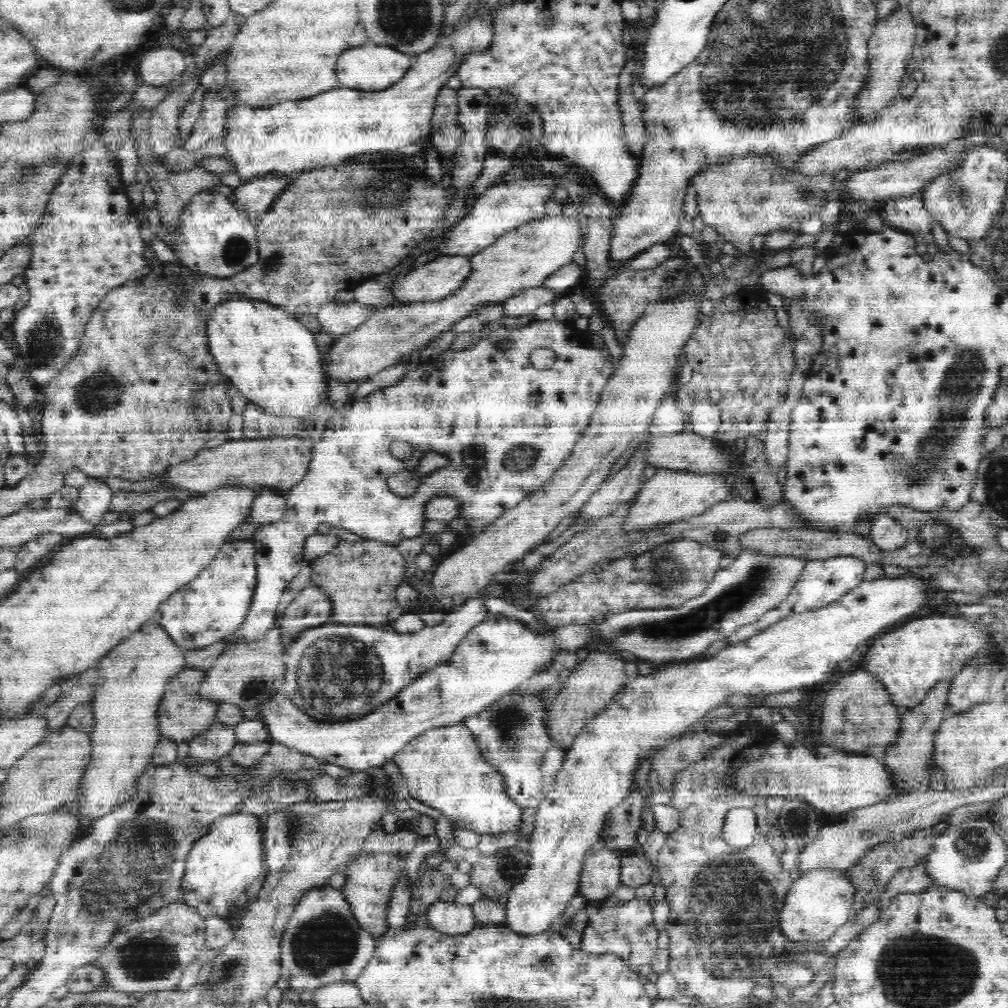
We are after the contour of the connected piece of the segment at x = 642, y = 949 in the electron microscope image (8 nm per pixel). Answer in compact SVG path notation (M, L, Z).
M637 896L632 900L614 906L614 908L589 908L589 924L585 931L584 941L581 949L586 950L591 954L611 953L617 955L621 960L624 960L626 964L629 964L633 971L638 972L639 966L642 966L643 964L650 964L652 958L654 958L658 950L657 940L659 933L656 931L656 929L654 929L654 924L652 923L652 907L653 902L651 900Z

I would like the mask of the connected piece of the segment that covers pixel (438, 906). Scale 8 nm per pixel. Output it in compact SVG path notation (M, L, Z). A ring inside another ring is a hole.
M455 901L436 902L426 917L431 920L433 928L450 935L471 932L479 925L472 906Z

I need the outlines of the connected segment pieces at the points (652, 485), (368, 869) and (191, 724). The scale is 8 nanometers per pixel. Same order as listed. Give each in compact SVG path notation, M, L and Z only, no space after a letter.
M658 469L656 474L642 484L639 498L632 506L624 527L633 529L642 525L655 525L670 519L681 519L688 515L706 511L710 506L729 499L730 476L721 472L693 472L692 470Z
M360 849L345 860L342 866L344 885L341 893L345 896L356 923L370 935L378 937L388 930L386 910L391 886L395 876L404 871L406 866L405 859L394 852L368 852Z
M184 668L168 679L165 691L161 694L161 699L156 709L156 728L163 738L176 743L191 741L214 724L214 711L217 704L210 700L199 698L195 694L197 684L202 677L203 672Z

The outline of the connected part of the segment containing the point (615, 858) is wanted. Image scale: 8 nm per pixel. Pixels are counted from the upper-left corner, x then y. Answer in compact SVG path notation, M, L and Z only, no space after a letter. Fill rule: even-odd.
M603 847L588 854L580 873L579 894L588 899L601 899L612 894L622 885L621 868L625 853Z

